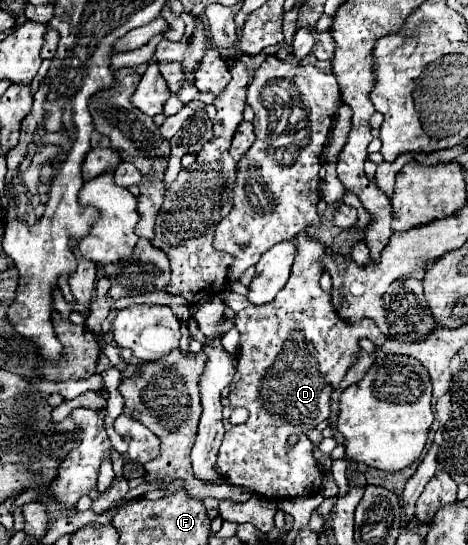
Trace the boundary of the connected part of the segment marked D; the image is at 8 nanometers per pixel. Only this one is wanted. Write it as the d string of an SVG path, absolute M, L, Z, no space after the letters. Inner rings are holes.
M300 231L300 233L294 237L294 243L296 243L296 259L294 259L294 265L292 265L292 271L290 271L290 279L288 279L288 283L284 285L284 289L276 295L276 299L274 299L272 303L264 305L264 307L254 307L254 305L250 305L250 307L238 311L236 317L234 317L236 329L238 329L238 333L240 333L240 351L238 351L236 375L234 375L234 379L232 379L232 383L230 383L230 395L228 395L230 405L224 407L224 419L222 419L222 423L224 423L226 433L224 433L224 439L222 439L222 445L220 445L220 451L218 451L218 461L216 461L218 473L220 473L230 485L246 487L246 489L250 489L252 493L258 493L258 495L262 495L262 497L276 499L276 501L286 499L286 497L312 495L312 493L316 493L316 491L320 489L322 473L320 473L320 469L318 469L318 465L316 465L316 461L314 461L314 457L312 457L312 447L314 447L314 445L312 445L312 443L308 441L308 437L302 435L302 433L306 433L308 429L316 427L320 421L326 421L326 419L328 419L328 415L330 415L330 395L332 395L334 387L338 387L338 383L340 383L340 379L346 375L346 371L352 367L354 355L356 355L356 351L360 351L358 341L360 341L362 337L368 337L374 345L380 345L380 347L382 347L384 341L386 341L386 337L380 333L380 329L376 327L376 323L374 323L372 319L362 319L362 321L358 321L358 323L354 323L354 325L350 325L350 323L346 323L344 319L340 319L338 313L336 313L336 309L332 307L330 293L324 293L324 291L320 289L320 285L318 285L318 281L320 281L320 257L326 255L326 245L324 245L322 241L318 241L318 239L314 239L314 237L308 237L306 231ZM236 407L246 407L246 409L250 411L250 417L248 417L248 421L246 421L244 425L232 425L232 423L228 421L228 419L230 419L230 413L232 413ZM296 433L300 433L300 439L298 439L294 445L290 445L290 443L288 443L288 437L290 437L290 435L296 435Z

